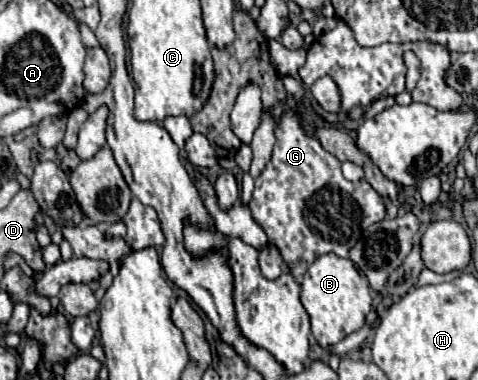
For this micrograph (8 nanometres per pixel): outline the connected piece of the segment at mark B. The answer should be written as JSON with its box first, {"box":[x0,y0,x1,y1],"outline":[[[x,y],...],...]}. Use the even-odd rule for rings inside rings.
{"box":[301,253,371,347],"outline":[[[327,253],[317,257],[303,275],[301,303],[311,315],[311,331],[315,341],[321,347],[331,347],[365,325],[365,317],[371,311],[369,283],[365,275],[355,269],[351,259],[341,259],[333,253]]]}

